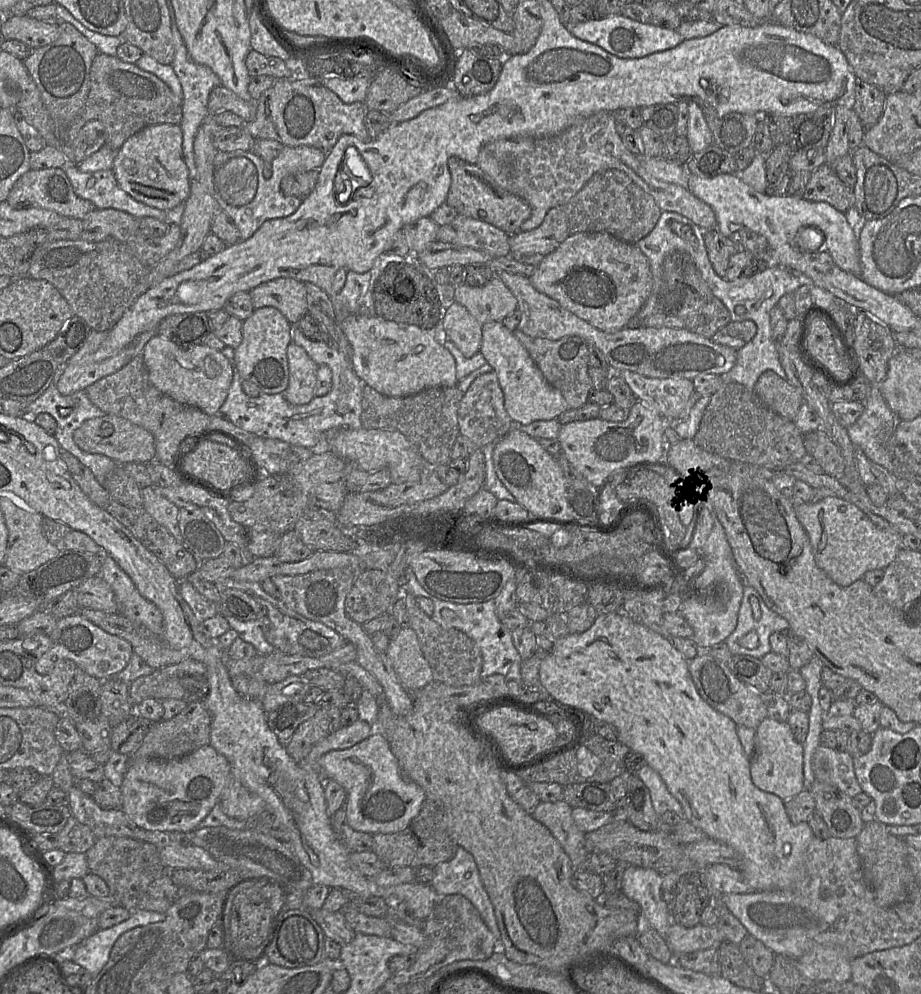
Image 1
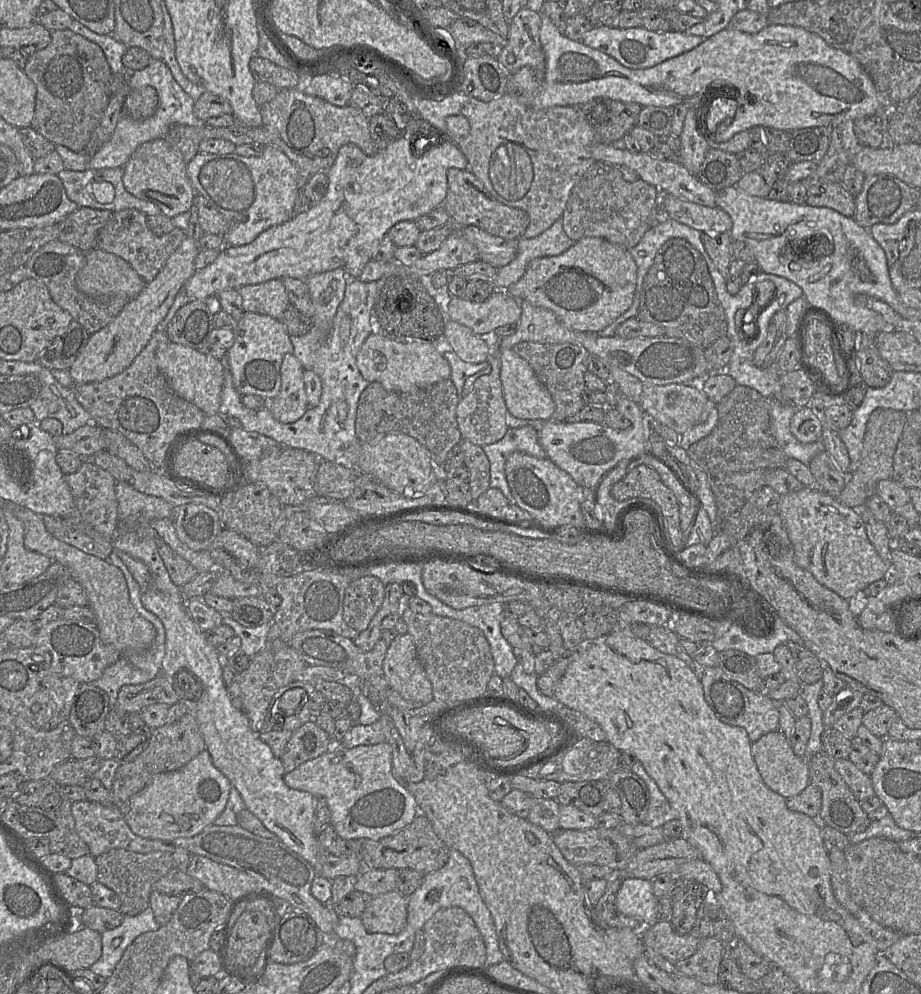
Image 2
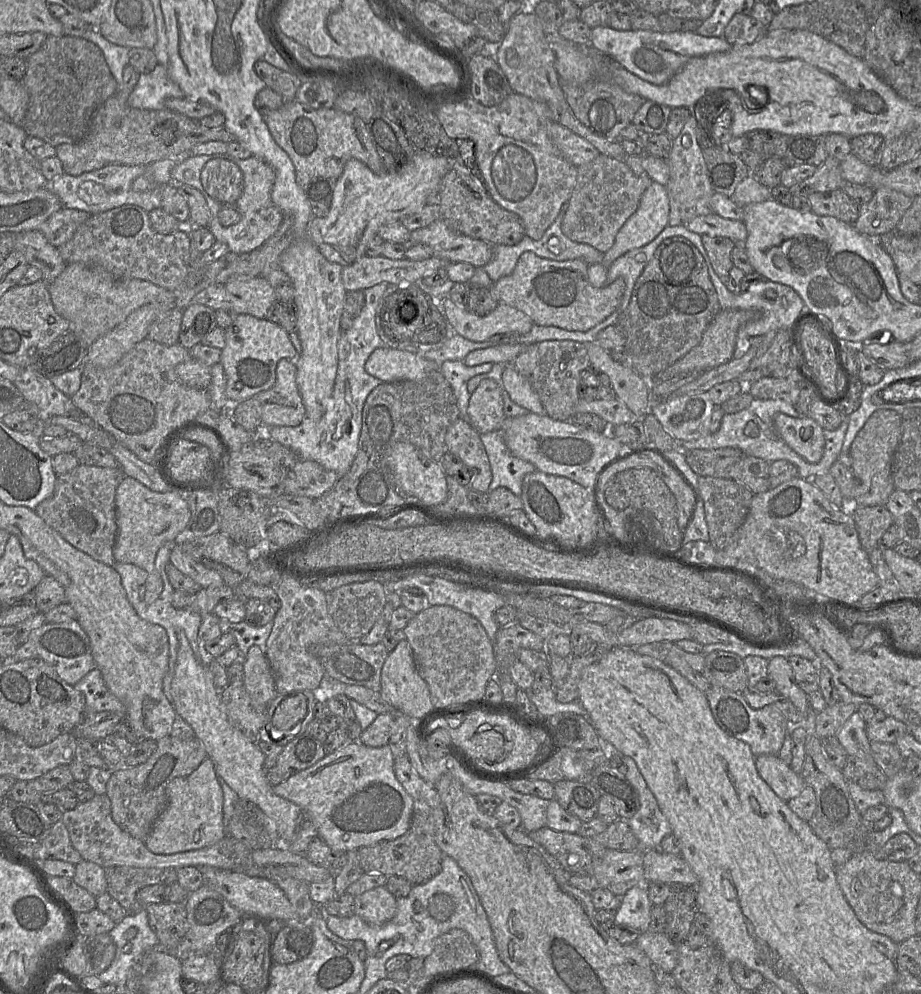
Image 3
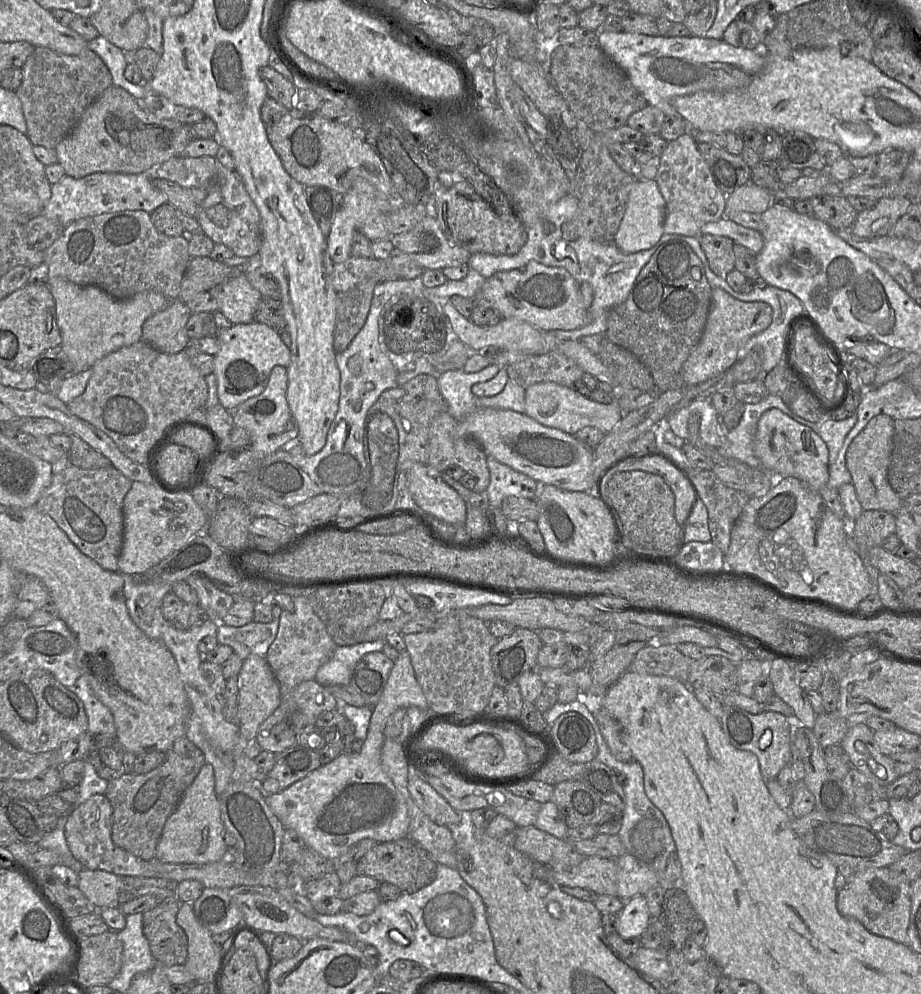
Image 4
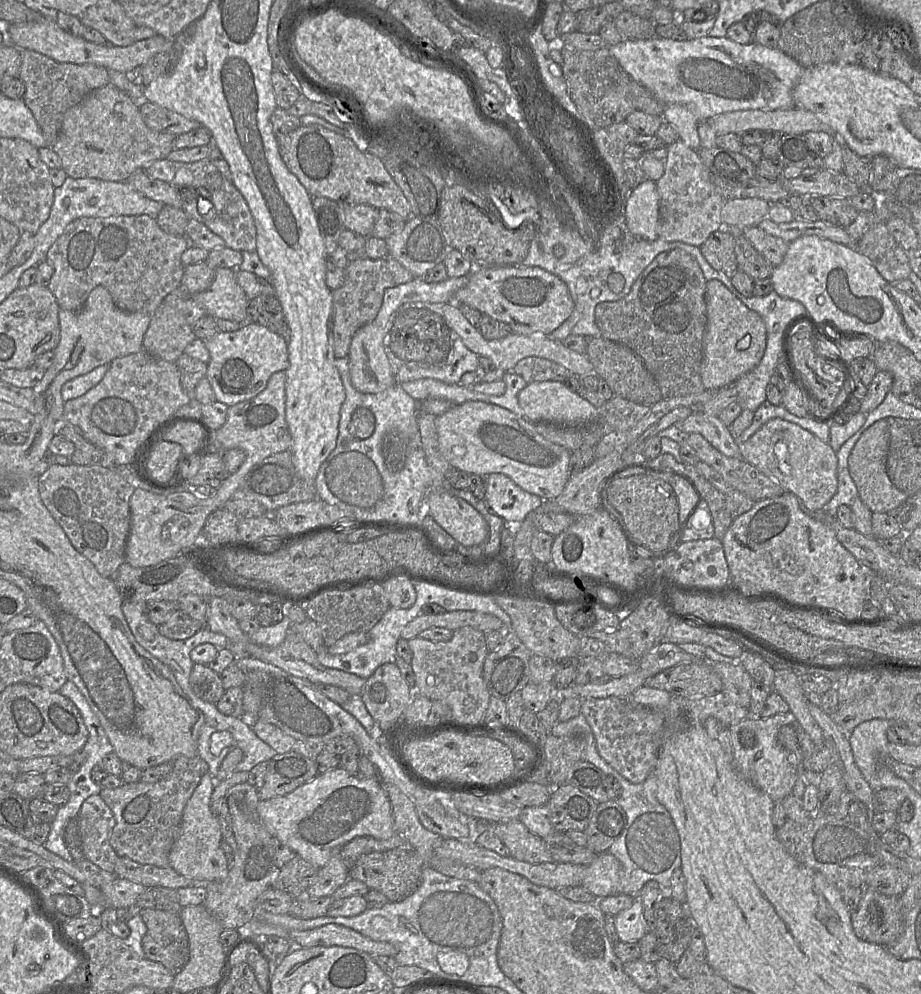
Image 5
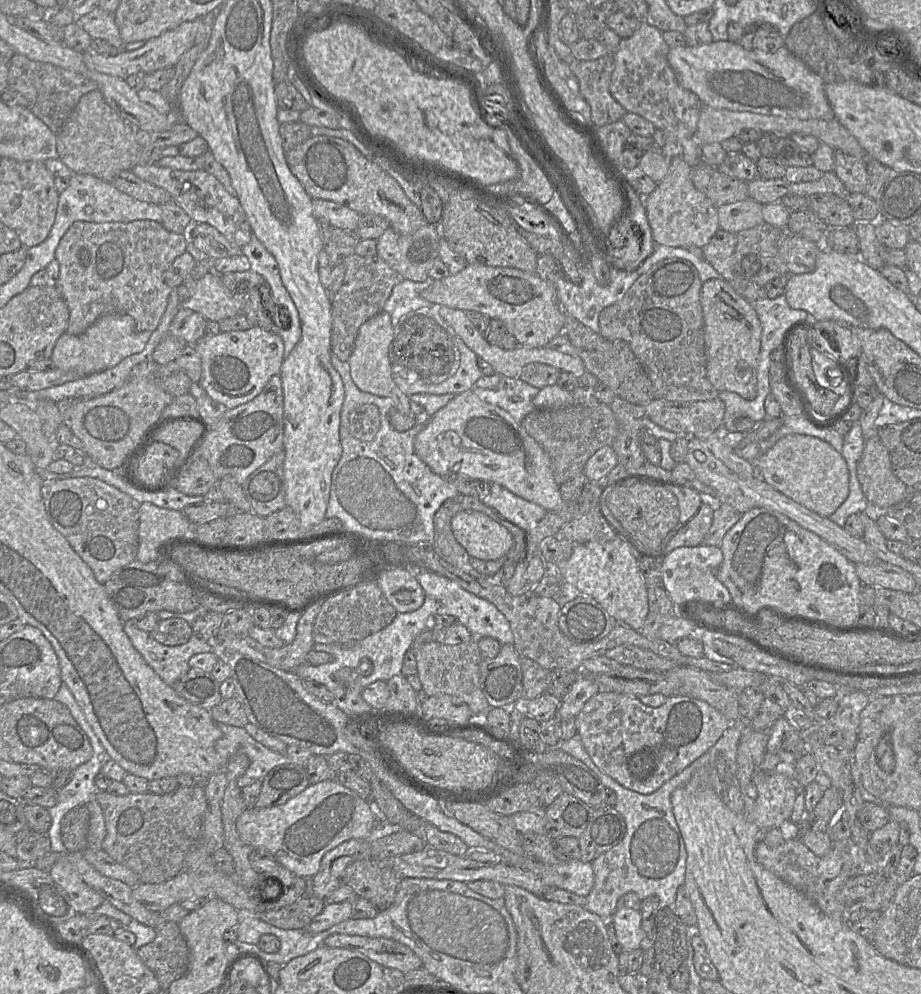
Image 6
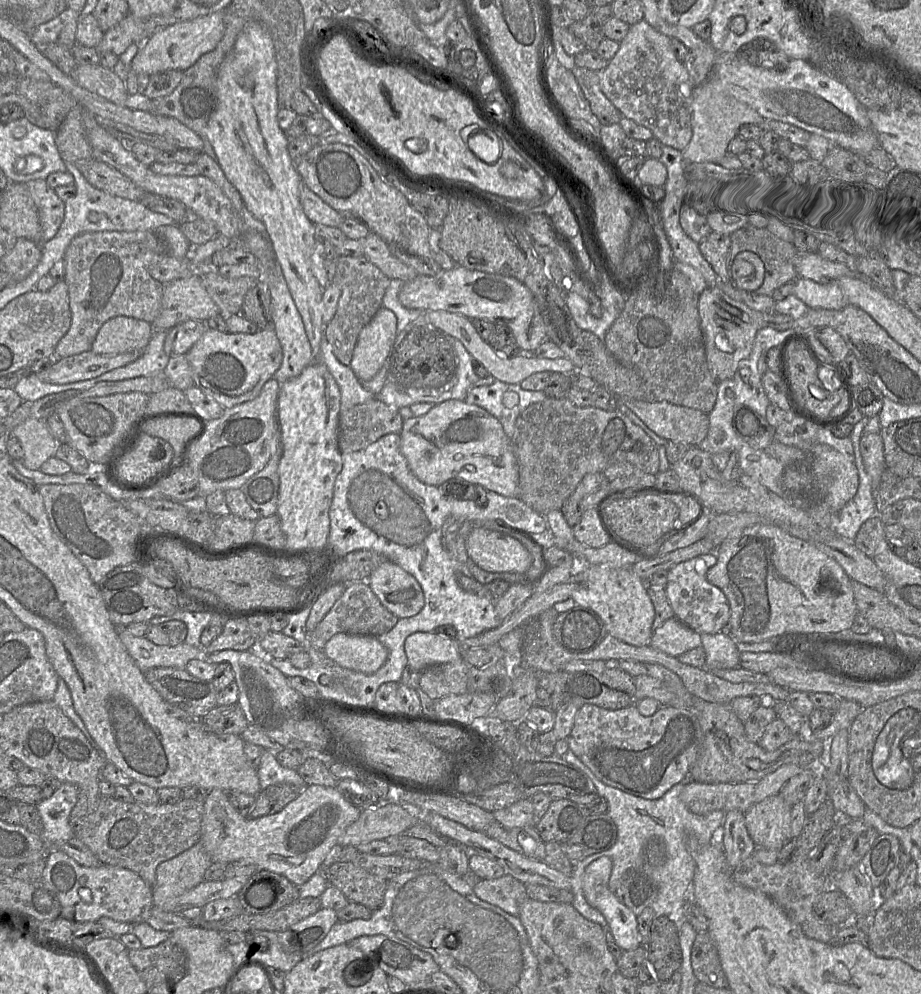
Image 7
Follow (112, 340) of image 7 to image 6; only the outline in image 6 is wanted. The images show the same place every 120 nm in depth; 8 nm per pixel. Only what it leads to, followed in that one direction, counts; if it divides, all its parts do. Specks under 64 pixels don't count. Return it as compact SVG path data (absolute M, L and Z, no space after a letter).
M110 313L98 318L82 334L63 333L57 340L51 360L55 368L76 371L83 376L111 368L124 358L140 353L146 346L151 331L138 331L134 318L127 314Z

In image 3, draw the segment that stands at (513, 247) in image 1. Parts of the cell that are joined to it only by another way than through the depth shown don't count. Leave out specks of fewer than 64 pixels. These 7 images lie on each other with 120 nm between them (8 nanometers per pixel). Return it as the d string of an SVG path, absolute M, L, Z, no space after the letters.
M441 218L411 231L410 240L431 247L433 256L452 263L466 262L474 267L484 267L493 255L492 244L453 231Z

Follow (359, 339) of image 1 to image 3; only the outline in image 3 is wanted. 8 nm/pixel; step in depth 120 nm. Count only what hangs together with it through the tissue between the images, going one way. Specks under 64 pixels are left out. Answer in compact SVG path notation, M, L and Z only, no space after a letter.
M383 347L371 353L364 369L383 383L393 383L422 379L432 371L440 371L440 366L422 355Z

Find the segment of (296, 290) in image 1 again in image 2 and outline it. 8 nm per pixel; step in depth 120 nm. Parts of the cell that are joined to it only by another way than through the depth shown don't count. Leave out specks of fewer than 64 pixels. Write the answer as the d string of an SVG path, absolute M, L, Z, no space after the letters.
M273 279L255 285L245 285L237 291L242 297L244 312L267 315L281 321L284 311L290 305L281 279Z

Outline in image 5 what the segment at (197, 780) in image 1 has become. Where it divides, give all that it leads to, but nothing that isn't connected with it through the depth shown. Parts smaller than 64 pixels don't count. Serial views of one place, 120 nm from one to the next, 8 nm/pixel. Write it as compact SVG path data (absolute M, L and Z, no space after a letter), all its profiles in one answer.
M208 773L201 780L188 800L182 815L179 834L169 853L169 866L187 878L207 882L222 881L229 873L228 861L220 847L222 832L218 816L211 810L211 795L215 780Z

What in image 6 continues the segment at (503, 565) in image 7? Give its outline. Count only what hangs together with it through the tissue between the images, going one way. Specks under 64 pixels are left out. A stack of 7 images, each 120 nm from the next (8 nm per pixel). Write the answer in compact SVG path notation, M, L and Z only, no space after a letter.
M462 510L451 520L454 537L471 557L481 560L495 560L506 555L517 554L517 541L510 531L488 515L476 510Z

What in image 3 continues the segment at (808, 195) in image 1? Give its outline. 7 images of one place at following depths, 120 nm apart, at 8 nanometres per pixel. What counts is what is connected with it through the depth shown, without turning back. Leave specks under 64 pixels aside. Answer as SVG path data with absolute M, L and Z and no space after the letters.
M843 190L815 192L808 196L811 211L819 216L832 216L854 225L859 216L859 205Z

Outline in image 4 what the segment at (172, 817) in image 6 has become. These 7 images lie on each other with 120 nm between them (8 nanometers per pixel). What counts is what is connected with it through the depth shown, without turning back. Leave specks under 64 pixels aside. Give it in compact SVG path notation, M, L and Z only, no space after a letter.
M171 749L166 752L163 764L152 771L145 774L122 773L109 781L104 795L112 805L113 843L143 860L154 858L167 819L205 763L204 755L182 757Z

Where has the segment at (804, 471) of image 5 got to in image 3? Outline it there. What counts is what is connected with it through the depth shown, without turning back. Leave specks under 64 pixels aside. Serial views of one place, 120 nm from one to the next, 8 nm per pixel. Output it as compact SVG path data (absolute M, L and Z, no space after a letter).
M777 413L774 425L783 441L807 462L814 464L821 460L825 447L824 430L812 418Z

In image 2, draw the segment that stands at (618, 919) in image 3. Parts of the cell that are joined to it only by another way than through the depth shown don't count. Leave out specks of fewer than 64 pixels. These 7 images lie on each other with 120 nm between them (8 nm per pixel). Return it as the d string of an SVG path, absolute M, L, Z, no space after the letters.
M625 878L617 894L616 906L624 915L642 920L650 927L658 922L657 901L652 881Z

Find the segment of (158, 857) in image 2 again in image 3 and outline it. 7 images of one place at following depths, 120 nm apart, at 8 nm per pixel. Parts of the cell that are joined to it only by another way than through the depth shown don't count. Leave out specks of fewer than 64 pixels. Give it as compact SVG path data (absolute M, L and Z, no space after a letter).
M112 866L104 868L107 893L123 908L126 915L135 915L144 907L137 901L137 893L146 886L171 884L177 881L175 868L137 868L129 866Z

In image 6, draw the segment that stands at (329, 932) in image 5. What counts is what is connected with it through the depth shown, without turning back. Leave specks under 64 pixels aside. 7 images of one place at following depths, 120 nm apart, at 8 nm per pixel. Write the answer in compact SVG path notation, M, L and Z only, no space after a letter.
M332 934L323 945L360 952L382 967L394 968L403 974L422 968L421 959L410 948L387 938Z

